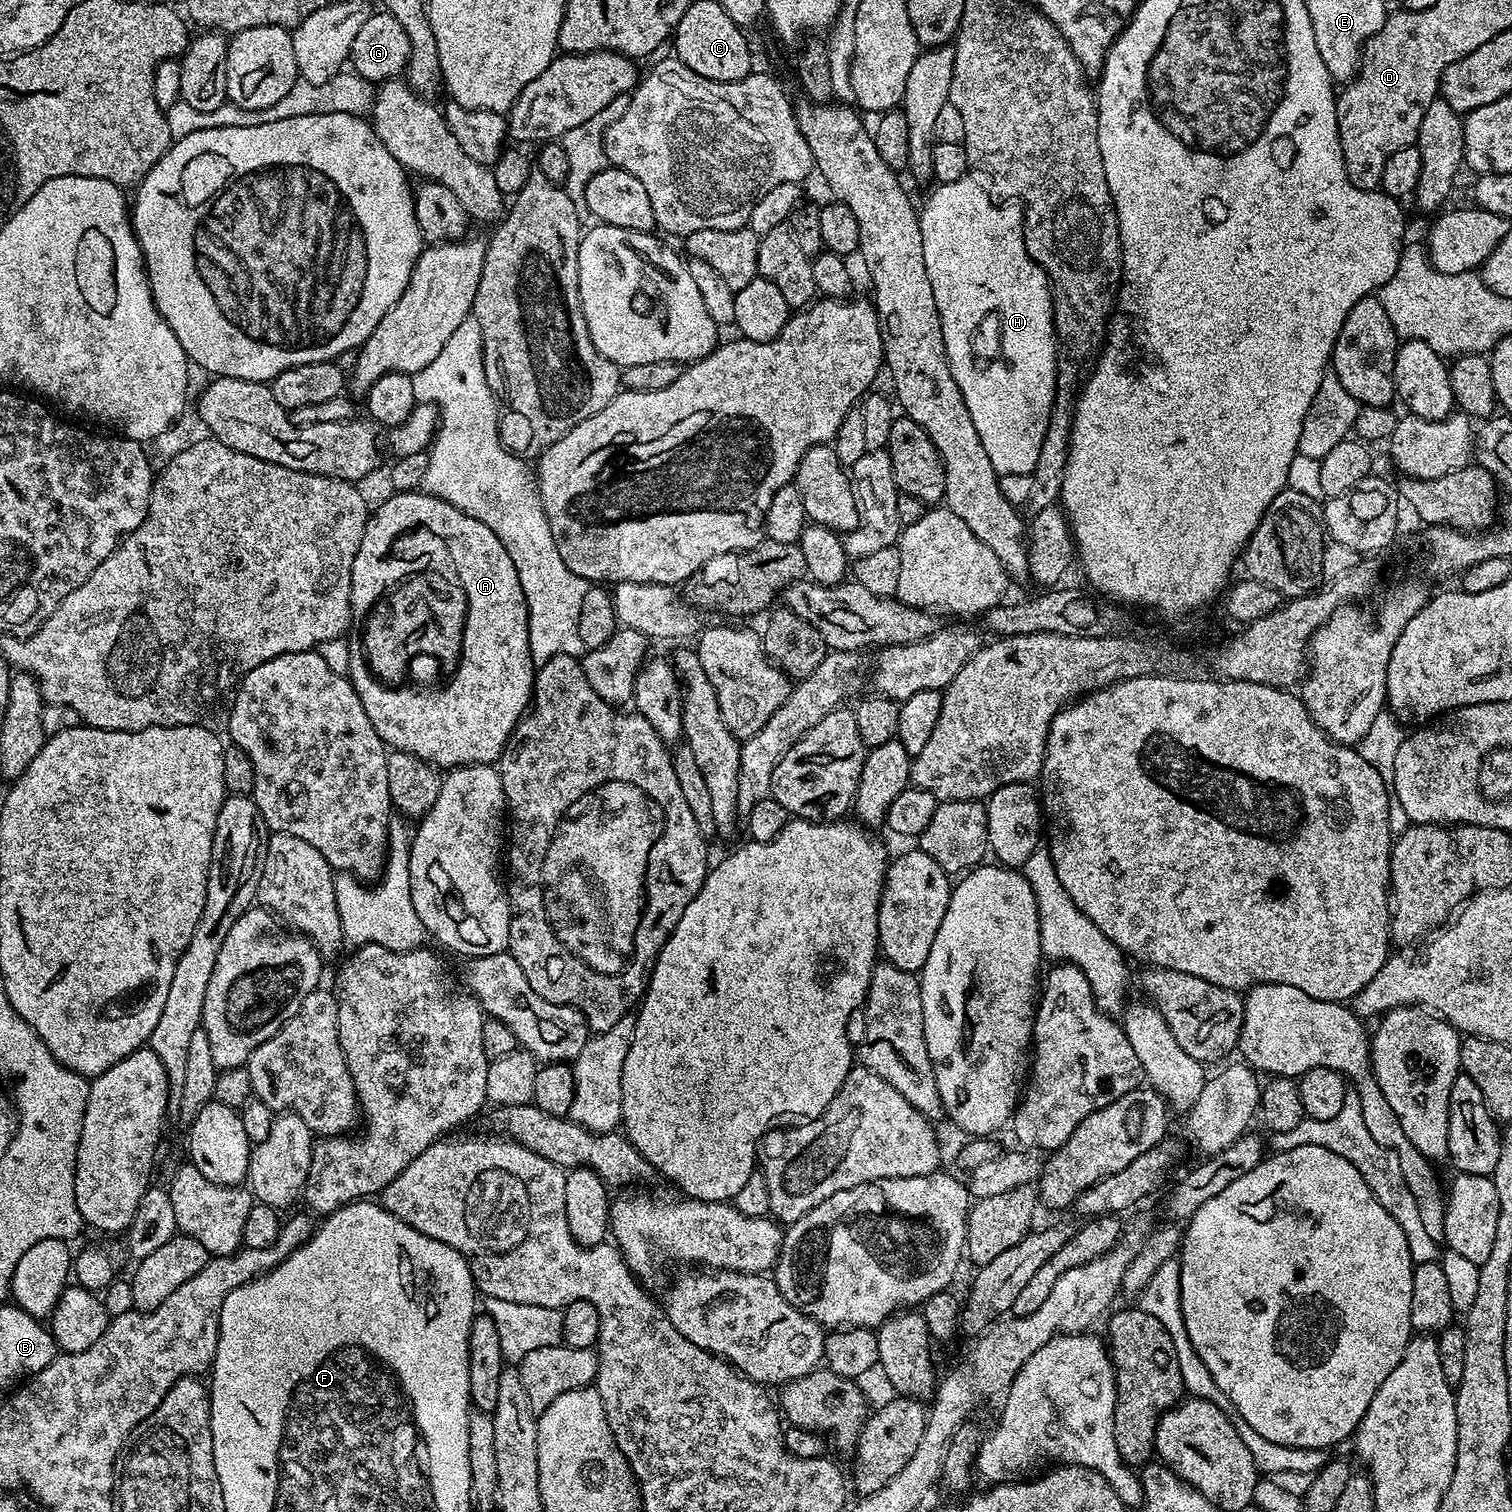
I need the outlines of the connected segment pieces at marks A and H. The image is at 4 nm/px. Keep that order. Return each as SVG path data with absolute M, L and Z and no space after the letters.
M421 490L392 492L389 497L389 500L382 501L377 508L375 505L374 511L369 515L358 554L354 558L350 594L352 626L346 636L350 650L347 677L352 681L358 698L362 698L366 718L370 718L374 730L389 749L409 752L411 756L440 770L464 768L467 764L495 765L510 734L516 729L516 723L524 717L531 705L532 686L536 682L537 665L530 654L528 637L528 607L522 594L522 582L518 580L518 570L514 570L514 562L510 562L506 546L498 542L498 534L494 534L494 530L490 530L486 522L450 506L450 502L428 496Z
M965 178L949 184L936 184L929 194L924 208L919 209L920 229L922 230L922 254L926 258L926 274L932 283L934 298L938 306L938 314L944 331L946 342L946 358L950 362L950 370L954 382L958 382L958 390L962 390L962 398L966 398L966 410L970 410L970 418L974 418L974 426L978 430L978 438L982 438L982 446L986 446L986 455L994 470L1000 475L1035 473L1038 462L1038 450L1042 450L1042 438L1046 438L1046 426L1052 417L1052 405L1056 403L1056 373L1058 363L1058 341L1056 327L1052 321L1052 290L1048 286L1048 275L1044 268L1033 262L1024 241L1024 214L1019 207L999 208L988 197L988 192L973 178Z

